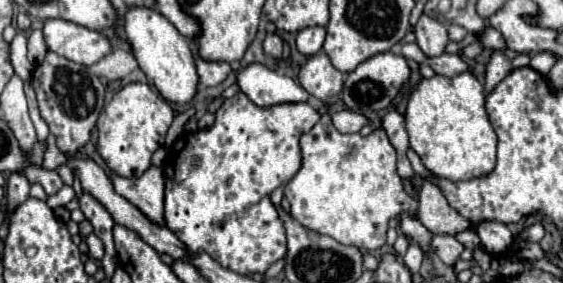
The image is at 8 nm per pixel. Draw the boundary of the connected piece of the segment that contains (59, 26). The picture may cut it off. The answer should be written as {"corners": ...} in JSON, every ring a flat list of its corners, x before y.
{"corners":[[45,20,43,34,49,50,85,66,99,62,113,48,103,32,67,20]]}

